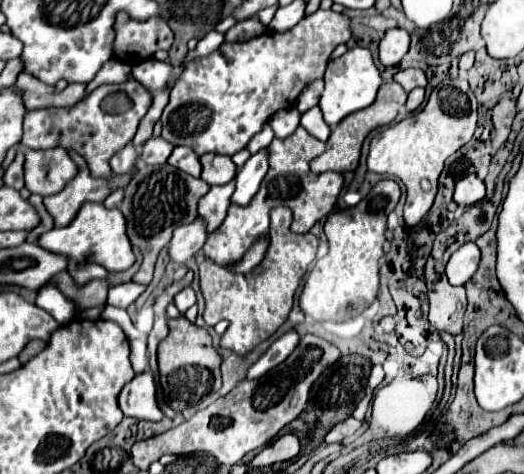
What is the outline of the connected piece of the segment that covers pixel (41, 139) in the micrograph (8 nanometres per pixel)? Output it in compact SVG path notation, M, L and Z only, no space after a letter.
M127 80L123 84L103 84L71 108L29 110L23 122L21 146L73 148L85 158L93 178L113 178L113 170L109 170L109 160L117 150L133 140L137 124L151 108L151 102L153 94L137 80Z

